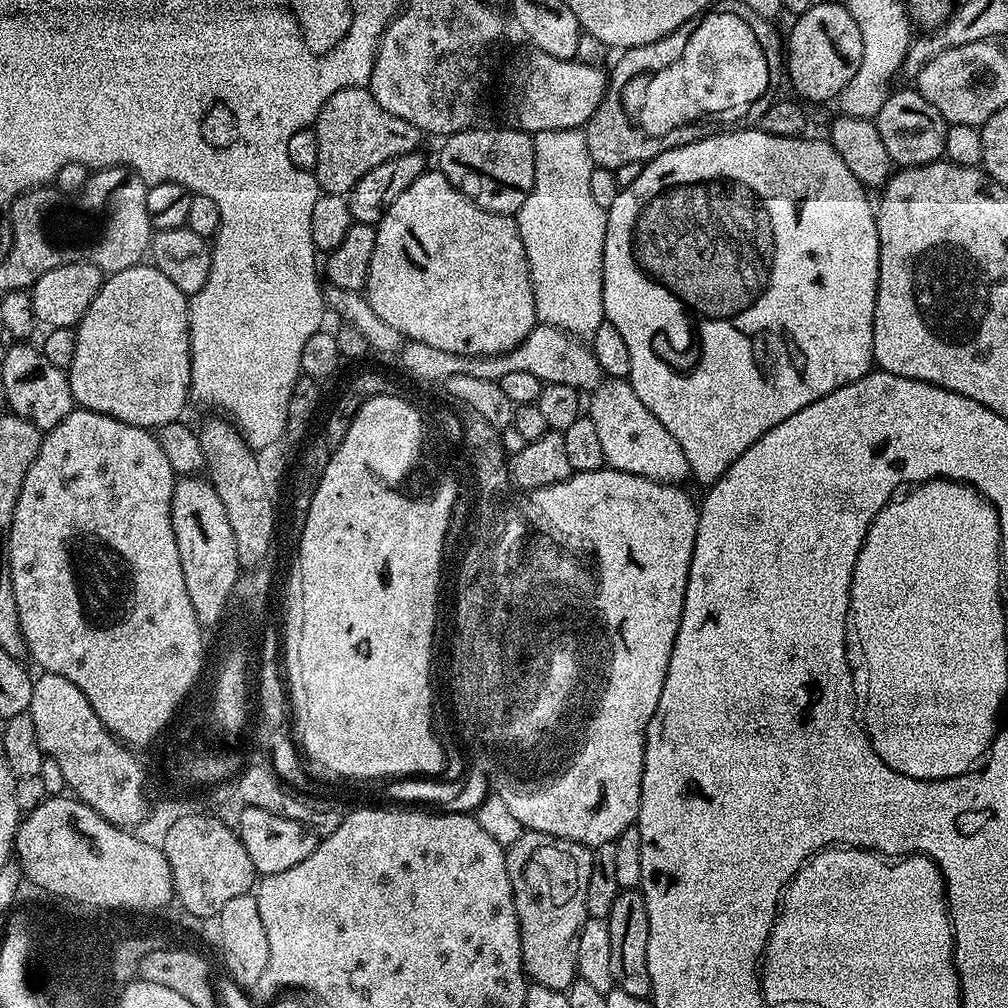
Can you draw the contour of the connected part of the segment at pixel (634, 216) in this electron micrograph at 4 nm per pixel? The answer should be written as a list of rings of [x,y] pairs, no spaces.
[[[756,126],[744,128],[741,132],[732,131],[736,130],[720,130],[717,131],[720,132],[717,136],[704,134],[688,144],[678,144],[675,148],[658,154],[644,164],[642,174],[638,174],[638,178],[634,178],[634,182],[630,186],[621,188],[618,198],[614,198],[614,206],[606,209],[608,225],[606,226],[606,242],[604,243],[602,298],[604,299],[604,314],[607,323],[612,324],[614,330],[618,330],[618,334],[622,334],[622,339],[625,340],[626,347],[630,350],[630,383],[634,394],[638,394],[638,398],[642,398],[642,406],[646,406],[646,410],[650,410],[650,414],[654,414],[654,418],[658,418],[658,422],[662,422],[662,426],[666,426],[666,430],[670,430],[670,434],[674,434],[674,442],[678,442],[678,446],[682,446],[682,454],[686,454],[691,479],[693,481],[696,479],[698,483],[704,484],[703,486],[711,486],[715,484],[718,478],[722,478],[722,474],[726,474],[726,470],[730,470],[730,466],[735,460],[742,454],[746,454],[746,450],[750,450],[750,446],[754,446],[754,442],[758,442],[758,438],[762,438],[762,434],[766,434],[766,430],[778,426],[778,422],[786,422],[786,418],[790,418],[790,414],[798,414],[798,410],[802,410],[802,406],[810,406],[810,402],[814,402],[858,378],[867,376],[874,368],[872,359],[872,351],[874,350],[874,306],[878,294],[880,243],[878,242],[878,226],[876,225],[874,204],[873,201],[868,201],[867,195],[869,193],[865,186],[860,184],[858,178],[850,172],[841,155],[827,139],[804,140],[805,138],[795,136],[778,138],[774,134],[766,134],[760,131],[759,127]]]

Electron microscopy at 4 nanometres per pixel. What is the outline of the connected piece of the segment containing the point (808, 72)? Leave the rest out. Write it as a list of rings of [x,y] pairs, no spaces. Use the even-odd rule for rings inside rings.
[[[816,2],[795,17],[794,23],[792,33],[786,36],[786,76],[792,79],[795,95],[801,101],[835,101],[862,62],[862,34],[858,34],[858,22],[850,18],[843,3]]]

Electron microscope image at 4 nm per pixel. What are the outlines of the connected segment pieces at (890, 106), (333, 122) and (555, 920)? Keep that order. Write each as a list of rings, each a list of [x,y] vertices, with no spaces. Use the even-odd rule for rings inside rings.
[[[893,91],[880,113],[874,118],[874,123],[882,136],[883,145],[886,146],[893,165],[900,168],[913,168],[923,164],[933,164],[944,156],[949,124],[944,121],[942,114],[938,114],[938,110],[934,110],[934,106],[930,106],[930,102],[926,102],[926,98],[922,98],[922,94],[918,91]]]
[[[367,87],[347,88],[338,90],[338,94],[330,94],[330,98],[322,106],[314,125],[314,131],[318,138],[318,162],[314,169],[314,175],[320,183],[321,193],[334,196],[344,196],[351,192],[352,188],[362,178],[362,174],[370,174],[374,166],[382,166],[389,158],[398,158],[407,152],[417,151],[421,146],[420,139],[422,133],[419,128],[410,126],[397,116],[391,116],[372,97],[371,91]]]
[[[524,831],[518,842],[507,845],[506,874],[510,874],[510,886],[514,894],[514,906],[520,927],[522,962],[527,979],[532,984],[541,984],[559,992],[567,993],[578,979],[576,970],[576,951],[578,934],[589,918],[586,910],[586,886],[590,886],[590,866],[593,849],[586,844],[570,842],[554,834]]]

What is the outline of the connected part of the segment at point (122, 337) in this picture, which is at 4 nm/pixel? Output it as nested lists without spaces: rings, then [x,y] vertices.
[[[141,262],[134,265],[133,268],[111,273],[105,279],[104,285],[98,290],[94,302],[90,302],[90,310],[86,310],[86,314],[75,327],[78,346],[74,349],[74,362],[70,362],[70,366],[66,369],[73,401],[83,411],[106,414],[110,418],[121,420],[130,426],[138,426],[139,428],[159,430],[166,424],[177,423],[183,417],[180,415],[183,414],[184,407],[190,404],[190,362],[192,355],[190,354],[190,334],[188,333],[188,301],[189,297],[182,290],[178,290],[166,278],[165,274],[160,273],[151,263]]]

